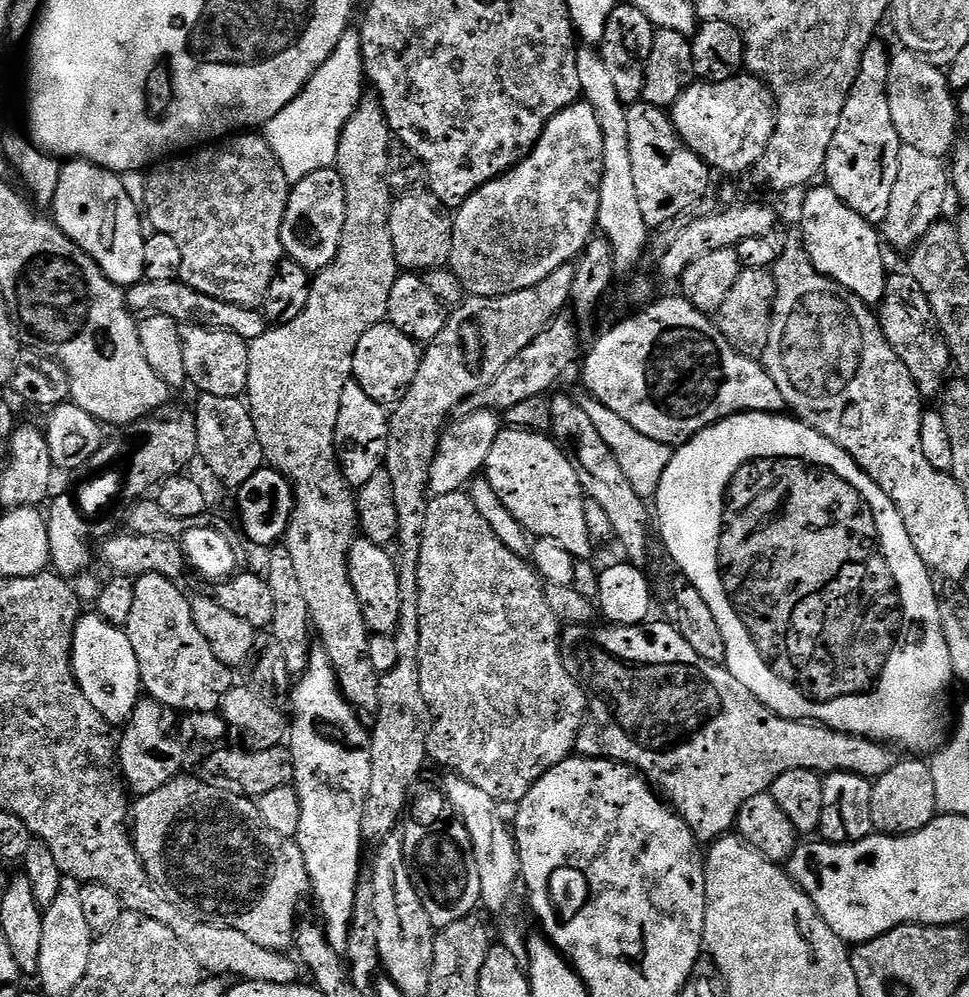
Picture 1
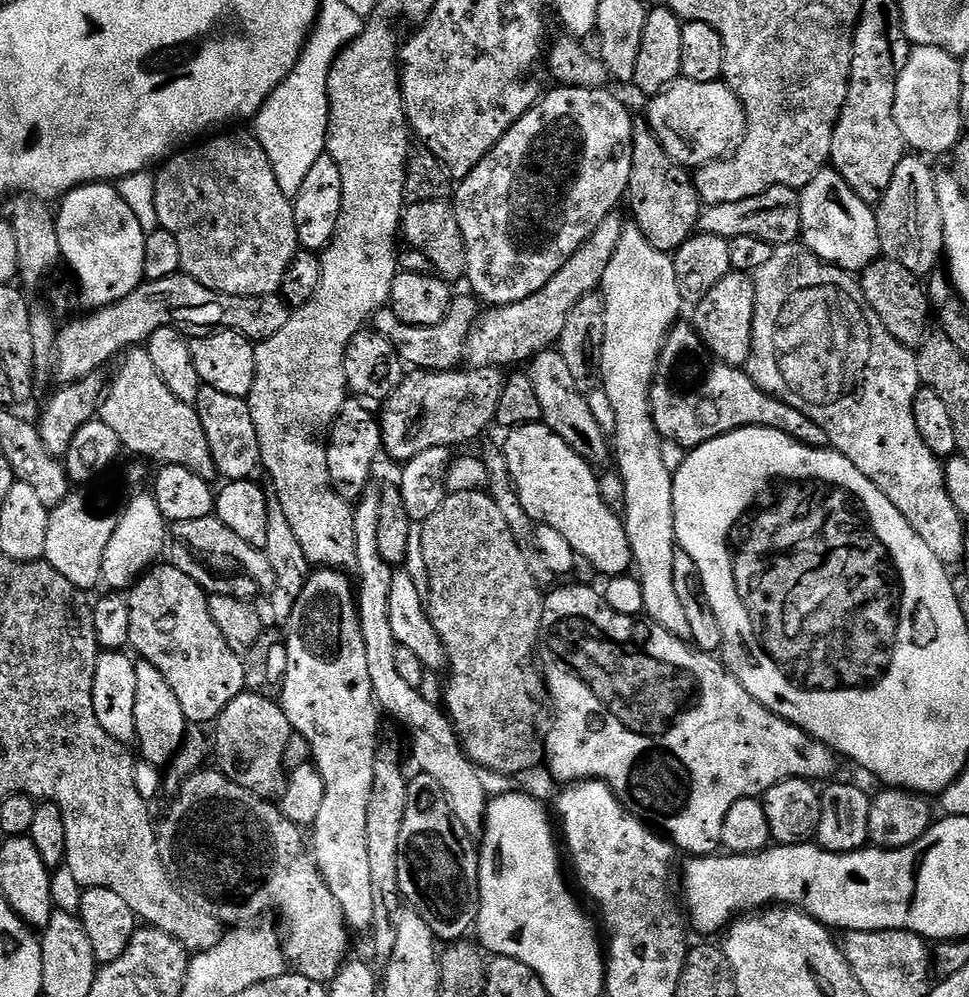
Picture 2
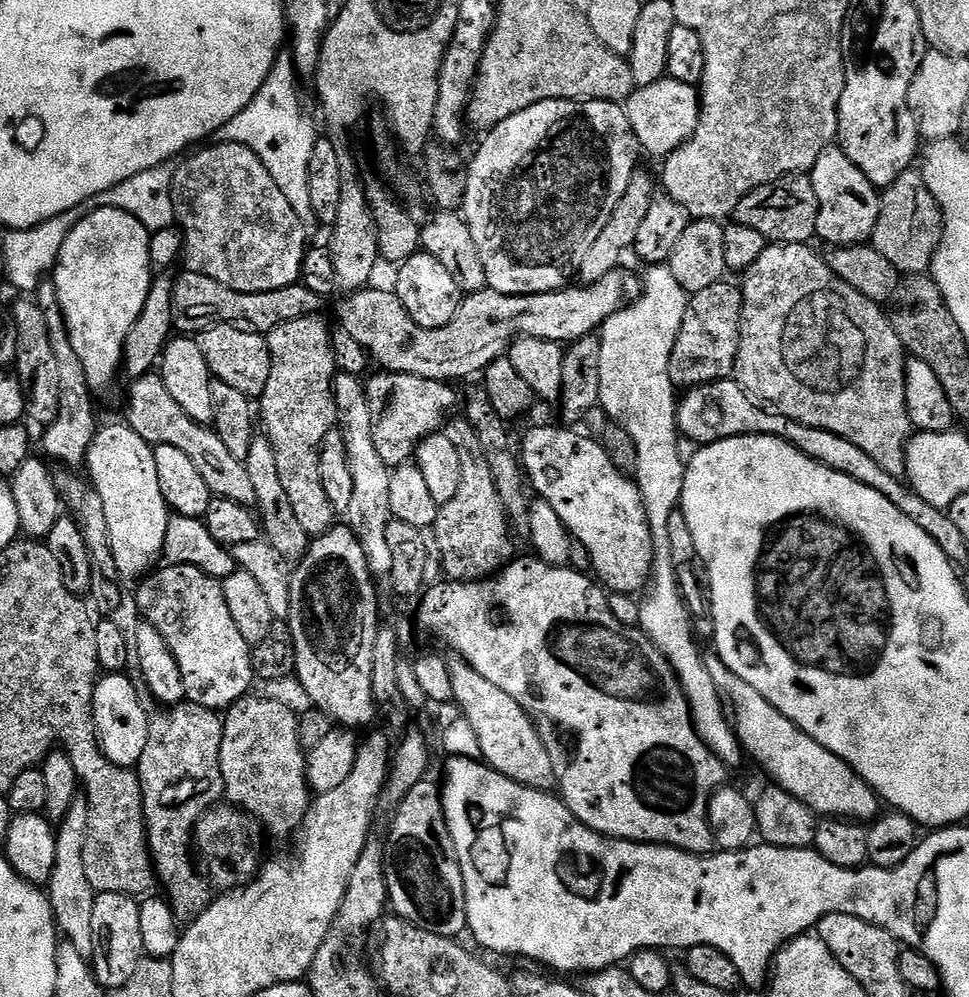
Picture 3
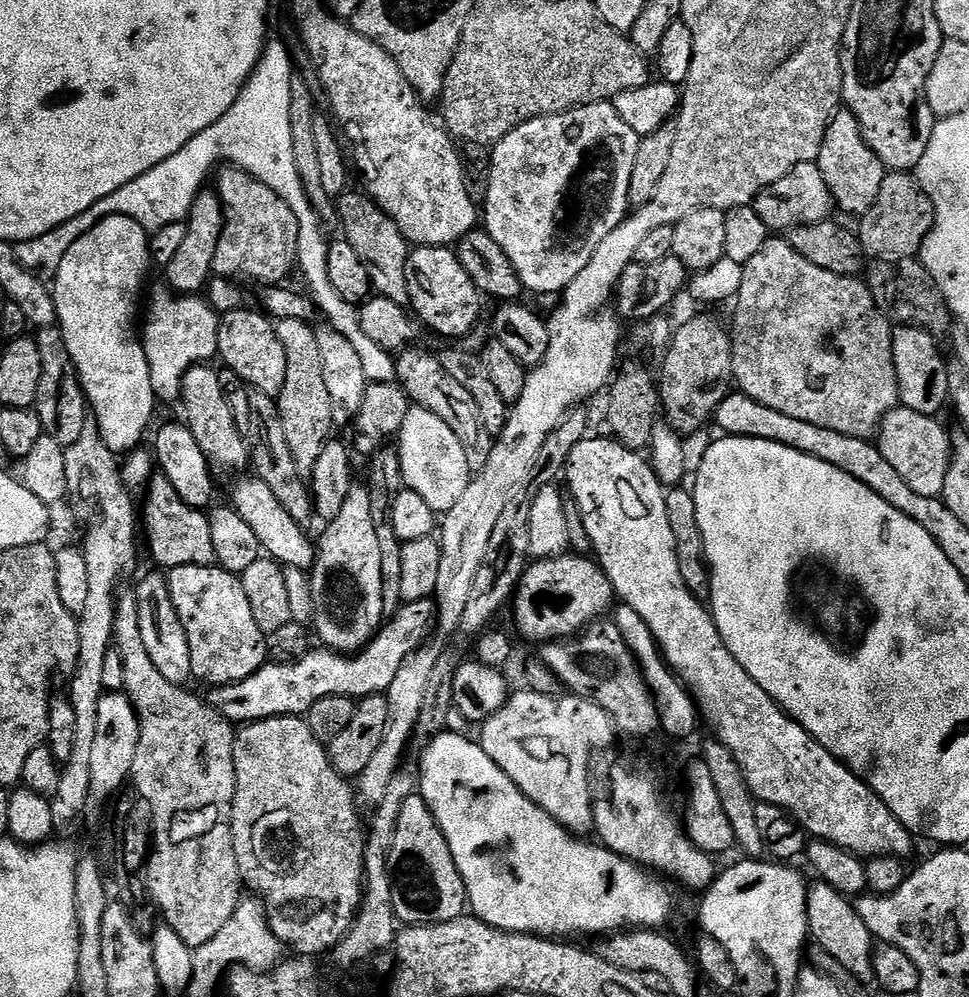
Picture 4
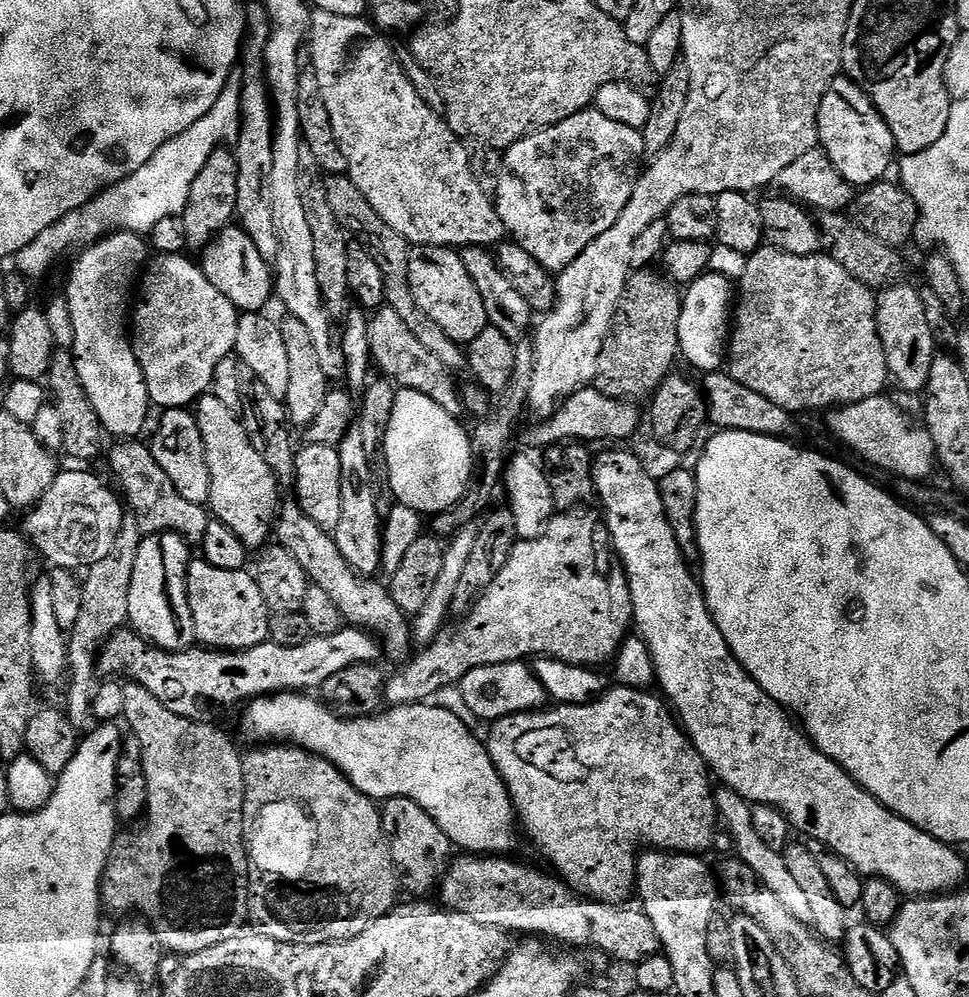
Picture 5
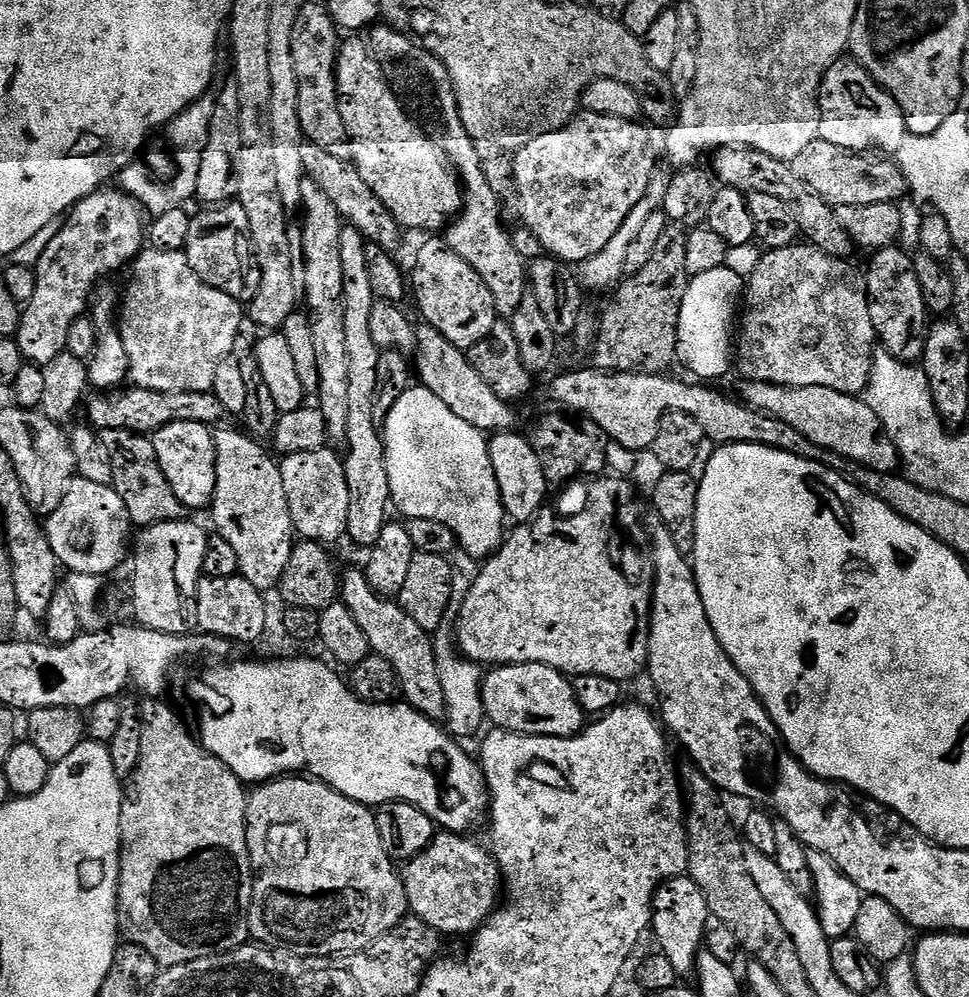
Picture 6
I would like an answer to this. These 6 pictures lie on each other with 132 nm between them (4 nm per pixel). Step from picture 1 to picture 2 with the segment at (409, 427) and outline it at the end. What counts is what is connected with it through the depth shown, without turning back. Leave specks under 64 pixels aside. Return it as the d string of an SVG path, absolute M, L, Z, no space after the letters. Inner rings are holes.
M620 214L606 217L598 230L594 230L588 241L572 255L570 262L566 262L566 266L562 266L562 270L558 270L558 274L554 274L538 294L522 298L522 302L501 304L481 311L468 336L467 363L474 368L523 365L538 353L559 345L570 310L578 306L583 296L593 295L603 285L606 266L610 266L610 260L618 250L618 242L622 242L625 227L626 221Z

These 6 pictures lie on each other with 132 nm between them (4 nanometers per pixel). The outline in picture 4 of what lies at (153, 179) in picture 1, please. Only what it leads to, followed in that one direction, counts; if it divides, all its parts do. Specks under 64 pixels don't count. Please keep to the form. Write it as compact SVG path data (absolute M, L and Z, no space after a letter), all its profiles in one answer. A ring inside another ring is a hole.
M221 167L215 178L214 191L224 211L224 229L218 238L213 273L220 278L241 276L259 286L283 285L284 279L296 268L298 218L294 218L294 210L270 186L240 168Z

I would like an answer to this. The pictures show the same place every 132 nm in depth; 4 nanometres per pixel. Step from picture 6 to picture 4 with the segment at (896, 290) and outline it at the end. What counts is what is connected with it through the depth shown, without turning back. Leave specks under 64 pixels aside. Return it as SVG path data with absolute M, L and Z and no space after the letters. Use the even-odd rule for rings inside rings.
M896 326L892 330L892 357L894 358L894 374L898 378L898 394L900 404L910 410L918 410L918 414L939 417L940 411L945 410L949 403L947 394L947 366L946 356L940 353L936 345L937 337L933 333L921 328L909 328L907 326Z

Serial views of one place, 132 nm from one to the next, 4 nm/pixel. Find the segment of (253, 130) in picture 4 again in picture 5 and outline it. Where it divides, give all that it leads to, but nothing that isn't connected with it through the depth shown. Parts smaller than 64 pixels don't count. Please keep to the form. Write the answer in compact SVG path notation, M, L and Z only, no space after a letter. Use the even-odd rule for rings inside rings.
M235 82L225 84L218 102L214 102L211 110L190 130L182 130L180 136L168 140L146 162L146 166L139 168L124 180L119 180L112 187L104 189L100 195L86 202L77 212L70 216L63 216L54 226L46 226L34 242L30 242L26 249L28 256L29 277L44 276L52 268L56 256L64 256L79 240L95 242L115 231L146 234L154 230L158 222L167 216L183 217L184 207L188 205L188 191L194 186L194 178L206 166L206 158L215 148L225 143L228 131L235 129L242 119L240 110L241 85Z

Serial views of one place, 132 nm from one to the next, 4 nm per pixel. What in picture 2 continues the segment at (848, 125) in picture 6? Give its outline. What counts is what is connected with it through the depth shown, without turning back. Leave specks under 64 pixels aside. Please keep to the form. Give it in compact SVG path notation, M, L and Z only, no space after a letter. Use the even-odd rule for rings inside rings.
M825 166L822 171L807 184L799 189L800 205L802 206L802 243L805 248L813 252L818 259L825 260L827 264L833 264L835 268L842 268L849 274L859 274L871 266L881 255L880 235L878 234L878 222L873 205L867 204L842 178L842 174L831 166Z

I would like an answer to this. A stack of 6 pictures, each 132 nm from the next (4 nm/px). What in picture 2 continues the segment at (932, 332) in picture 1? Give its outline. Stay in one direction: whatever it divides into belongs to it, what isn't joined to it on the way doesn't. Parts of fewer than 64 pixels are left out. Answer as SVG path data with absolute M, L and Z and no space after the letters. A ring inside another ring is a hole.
M878 258L858 276L860 289L864 291L866 302L882 318L882 326L898 338L907 348L919 349L929 335L928 316L930 320L930 305L925 285L921 277L916 276L906 266L887 258Z

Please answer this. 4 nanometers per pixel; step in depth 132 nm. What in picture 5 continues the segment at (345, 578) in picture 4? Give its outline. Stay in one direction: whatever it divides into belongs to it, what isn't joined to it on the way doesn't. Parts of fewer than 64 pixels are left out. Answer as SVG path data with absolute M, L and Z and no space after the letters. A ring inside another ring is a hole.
M356 426L348 429L338 447L342 462L342 514L338 518L338 526L334 529L334 539L349 567L363 578L372 578L377 575L375 572L381 571L382 535L382 508L380 512L379 506L376 505L376 492L372 489L373 463L366 456L362 434Z

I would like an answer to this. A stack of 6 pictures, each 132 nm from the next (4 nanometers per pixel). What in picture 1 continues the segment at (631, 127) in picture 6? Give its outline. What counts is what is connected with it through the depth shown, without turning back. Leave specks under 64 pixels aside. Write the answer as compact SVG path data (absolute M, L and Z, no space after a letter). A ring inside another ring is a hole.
M577 102L566 106L542 130L538 142L532 147L532 153L524 160L519 160L509 171L501 176L495 176L490 182L486 182L474 194L470 194L465 200L460 201L454 212L452 222L452 253L448 259L447 267L457 276L458 281L464 287L468 296L505 296L514 294L518 290L526 290L530 286L538 286L542 278L550 278L554 270L562 266L572 264L588 245L589 240L593 239L598 225L598 202L600 201L600 187L602 186L602 170L604 169L604 139L602 138L602 126L598 122L598 114L594 106L587 102Z

